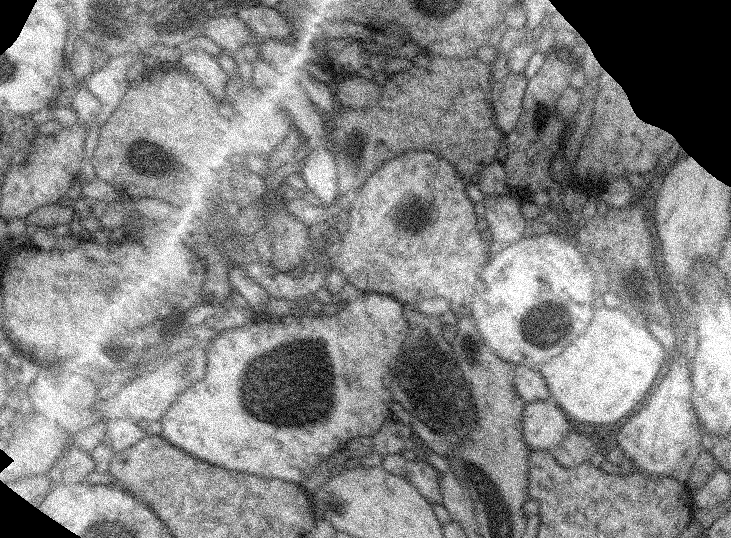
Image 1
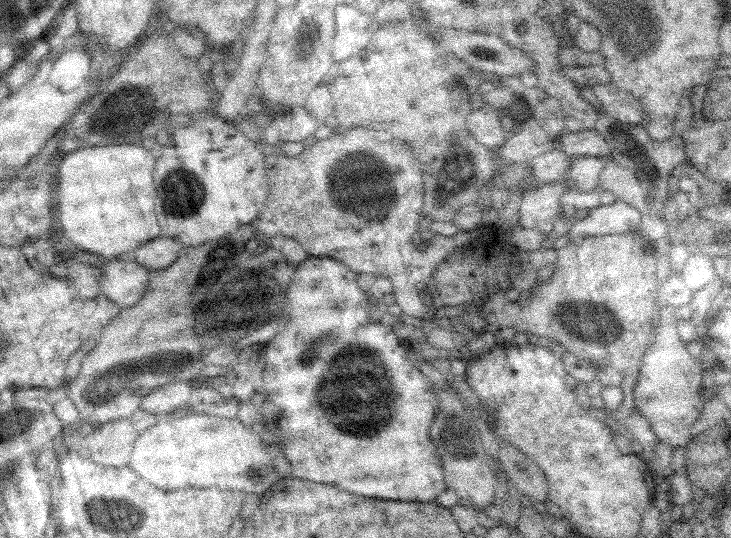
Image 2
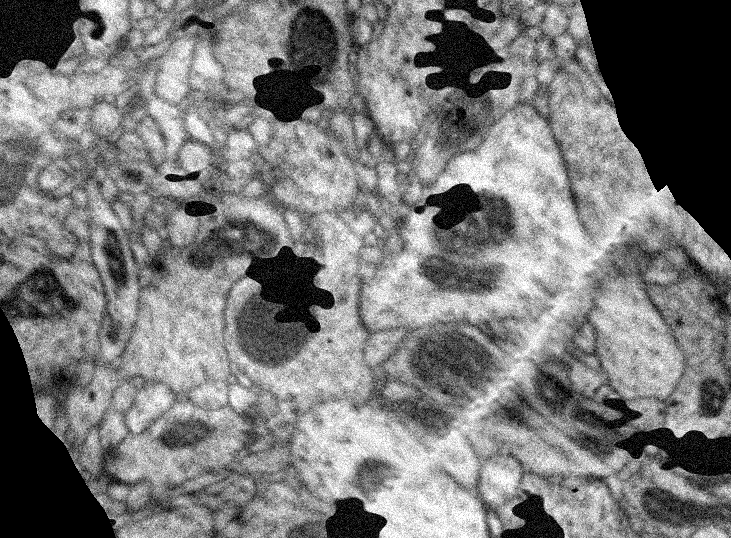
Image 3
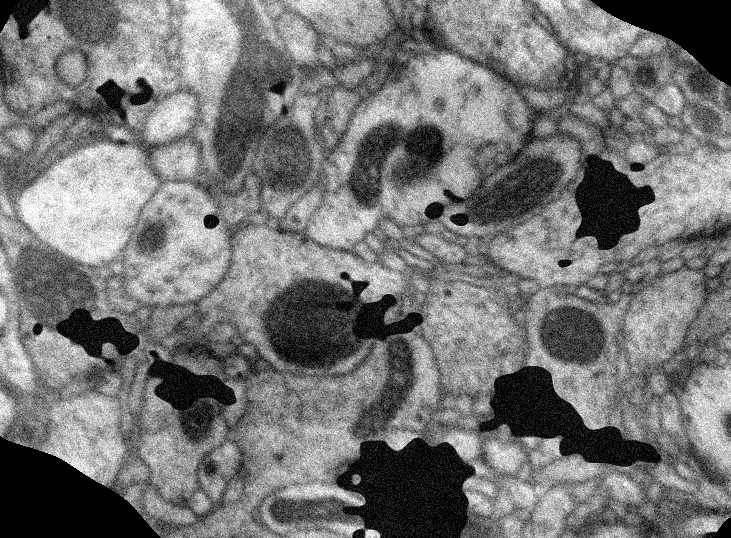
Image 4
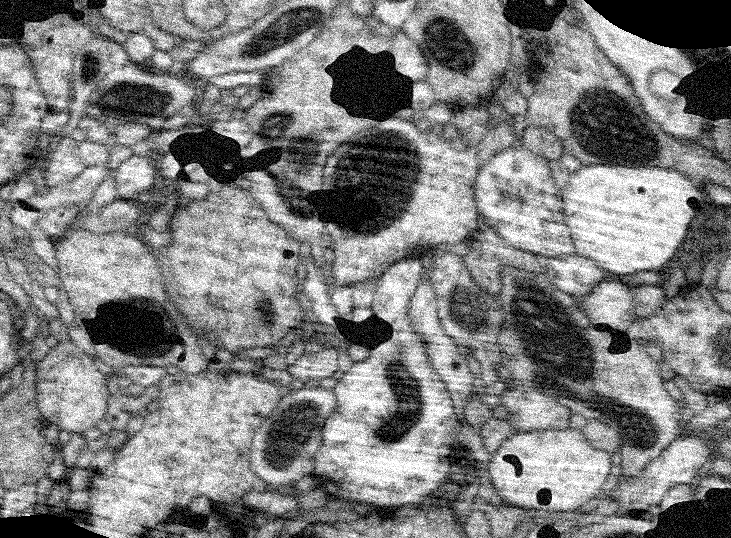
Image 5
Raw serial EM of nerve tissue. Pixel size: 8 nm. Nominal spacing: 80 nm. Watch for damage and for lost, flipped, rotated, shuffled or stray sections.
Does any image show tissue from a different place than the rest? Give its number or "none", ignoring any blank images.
none

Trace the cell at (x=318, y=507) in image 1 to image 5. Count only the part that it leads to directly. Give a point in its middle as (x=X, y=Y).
(x=553, y=471)

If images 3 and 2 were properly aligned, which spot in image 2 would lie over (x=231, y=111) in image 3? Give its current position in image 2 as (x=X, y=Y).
(x=570, y=223)

